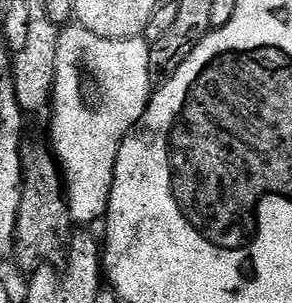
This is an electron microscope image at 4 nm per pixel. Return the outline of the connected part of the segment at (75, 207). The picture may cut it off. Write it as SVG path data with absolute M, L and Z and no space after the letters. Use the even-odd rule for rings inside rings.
M68 25L61 30L60 40L58 41L58 65L56 66L56 87L52 90L52 101L50 104L50 116L52 115L52 143L50 150L56 156L61 168L63 178L66 180L66 198L68 200L68 212L72 215L73 224L96 223L105 218L108 214L108 202L112 192L112 170L116 167L116 158L120 152L120 147L124 144L124 139L132 130L136 128L140 118L146 113L148 100L152 98L154 85L150 81L150 44L147 39L103 39L94 33L90 33L84 27L79 25ZM84 59L92 66L92 71L96 74L96 83L100 86L100 95L104 100L101 101L100 107L92 108L84 104L84 87L80 84L80 66L83 65Z

